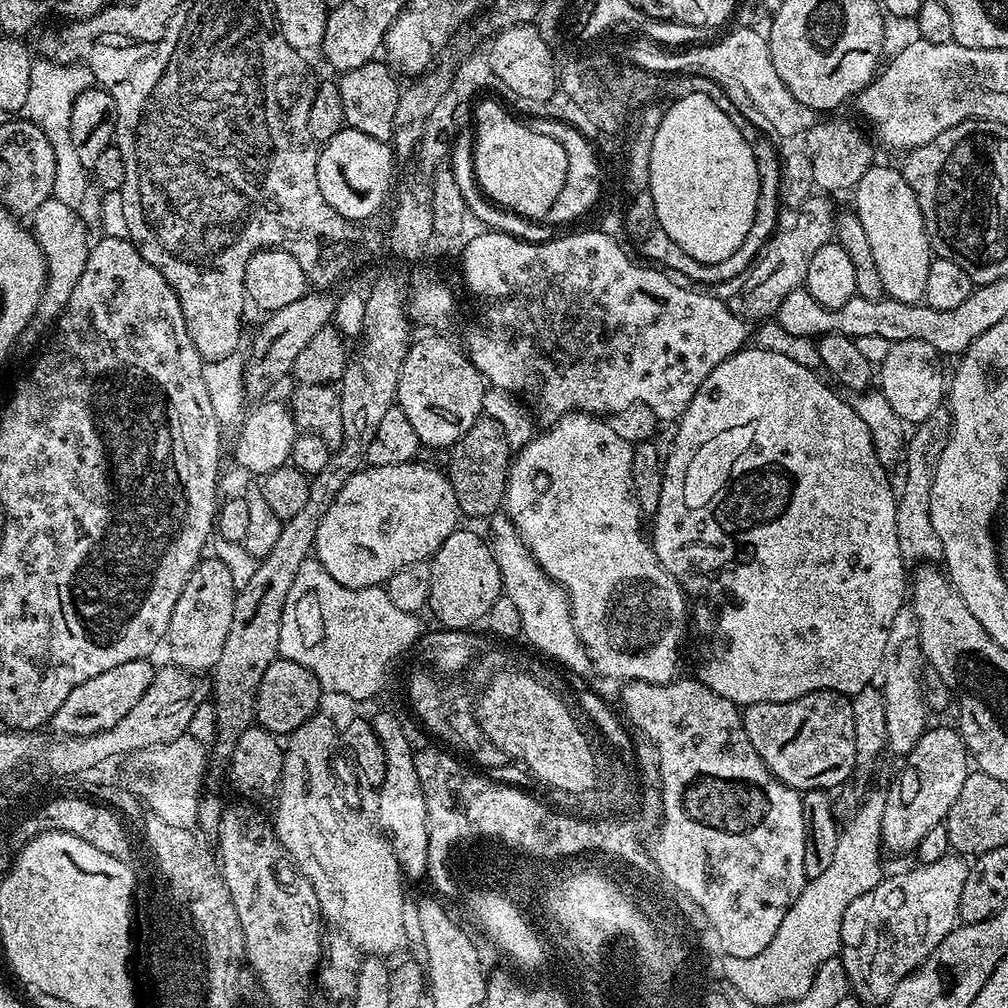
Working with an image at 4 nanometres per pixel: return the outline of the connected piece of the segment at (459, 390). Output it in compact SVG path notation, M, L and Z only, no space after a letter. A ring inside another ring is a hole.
M424 334L421 338L413 339L408 346L408 353L402 362L402 370L398 374L398 390L396 391L396 404L406 414L410 426L414 426L414 434L418 434L421 445L432 448L451 449L452 445L457 444L474 426L474 422L480 419L484 408L484 388L486 381L480 375L471 360L468 359L468 353L463 347L451 344L444 334Z

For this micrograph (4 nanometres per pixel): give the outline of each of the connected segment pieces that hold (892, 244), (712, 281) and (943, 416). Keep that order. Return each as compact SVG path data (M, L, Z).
M873 166L856 185L854 195L854 211L866 229L866 238L870 238L870 250L874 254L878 274L882 274L885 293L898 302L921 303L926 290L926 274L930 274L934 253L920 207L903 171Z
M754 134L748 136L748 144L752 147L752 153L756 159L756 165L758 166L758 178L760 179L760 185L758 186L758 206L756 207L756 213L754 214L754 222L750 226L750 234L746 234L746 238L742 242L742 246L738 246L738 250L734 250L734 254L730 254L730 258L722 258L722 262L714 262L713 264L700 264L696 267L694 272L693 285L696 286L715 286L718 283L727 282L730 278L736 278L743 272L747 272L756 262L757 256L764 251L765 244L774 233L777 231L778 223L776 219L779 218L780 212L782 212L782 205L779 196L779 178L780 167L782 163L782 156L779 152L776 153L776 148L767 140L764 136L754 136Z
M942 406L926 422L915 425L906 440L906 455L902 461L904 485L899 485L896 501L896 525L898 526L898 550L905 565L932 566L943 561L942 538L930 522L930 490L934 486L934 474L938 470L938 458L946 450L948 436L952 433L952 413Z

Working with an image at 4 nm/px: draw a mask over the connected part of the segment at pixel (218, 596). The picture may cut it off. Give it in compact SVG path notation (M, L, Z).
M204 558L190 574L178 602L174 602L174 614L170 614L170 626L166 637L166 648L172 655L175 667L193 674L211 673L225 648L230 622L234 619L234 602L238 589L226 570L225 563L217 558Z

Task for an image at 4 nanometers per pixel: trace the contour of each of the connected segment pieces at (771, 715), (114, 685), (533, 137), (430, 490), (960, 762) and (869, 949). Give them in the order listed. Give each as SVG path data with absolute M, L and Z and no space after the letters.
M811 692L790 702L758 702L743 709L744 729L762 762L766 762L778 779L788 788L803 794L823 788L833 790L857 767L855 762L854 717L851 699L838 692Z
M151 659L122 662L114 670L106 670L106 674L98 674L98 678L90 678L90 682L82 682L82 686L74 686L62 706L52 715L51 727L56 727L57 733L69 736L93 736L96 732L110 730L110 726L118 723L124 715L146 694L146 686L150 686L154 664Z
M477 99L474 104L474 124L475 120L473 164L478 187L492 204L531 221L543 221L566 182L566 150L562 150L554 138L546 138L546 134L534 134L527 123L515 120L496 100Z
M409 462L396 466L364 466L353 473L342 490L328 504L316 531L315 559L334 578L347 588L375 588L387 585L389 578L402 566L428 560L446 542L451 532L457 531L458 509L454 490L447 475L436 468Z
M929 727L922 734L922 738L907 756L903 757L900 773L892 780L892 785L884 792L884 805L880 819L880 842L885 849L892 852L911 853L926 838L926 833L934 830L934 826L944 823L948 817L950 806L954 806L954 798L958 798L962 790L962 782L966 782L970 771L970 755L963 738L955 727Z
M959 854L943 856L938 862L920 864L909 872L900 872L897 876L881 879L880 885L873 890L854 898L850 906L846 906L846 914L842 918L840 931L840 951L838 957L848 975L851 991L867 1006L882 1006L890 994L894 994L894 986L902 982L918 967L957 927L960 920L960 895L962 886L966 886L966 878L970 867L969 861Z

